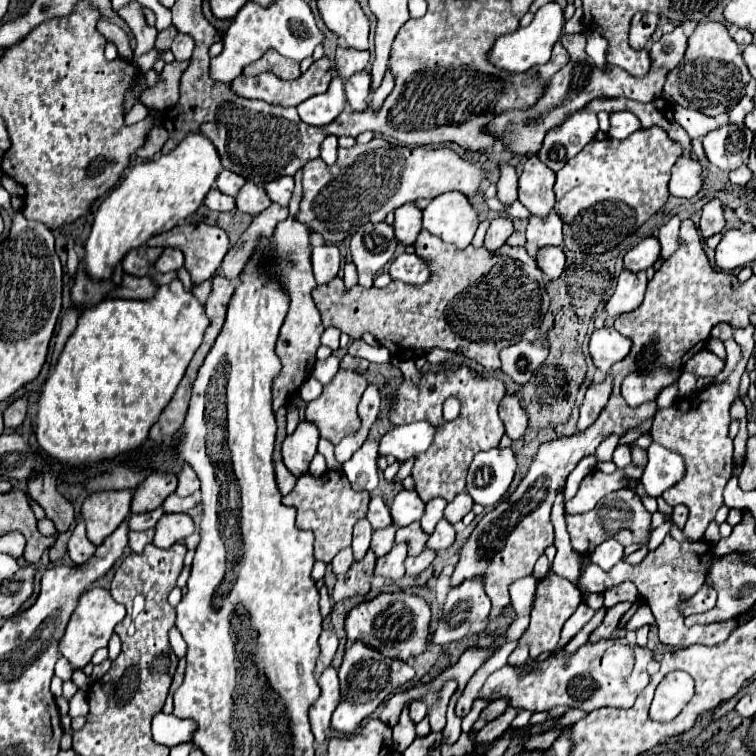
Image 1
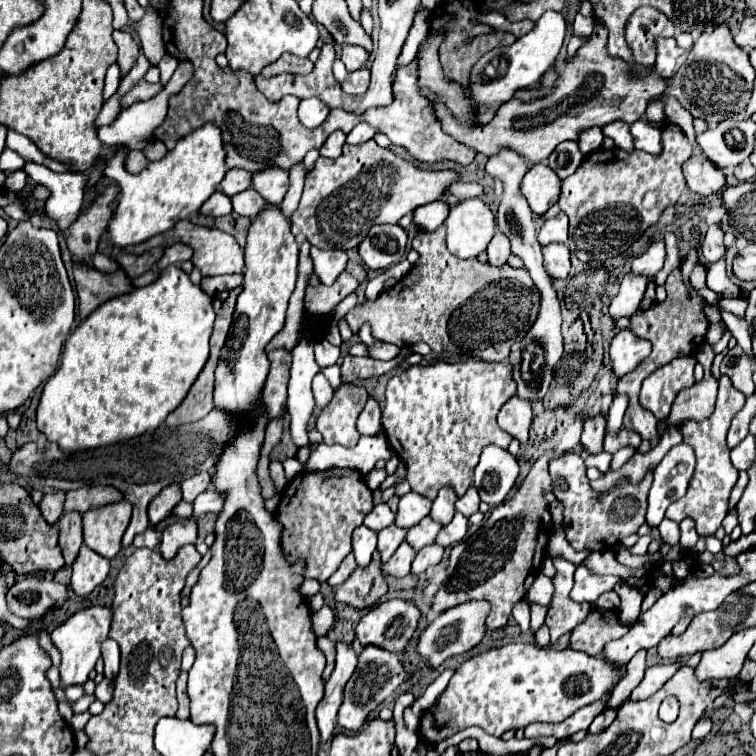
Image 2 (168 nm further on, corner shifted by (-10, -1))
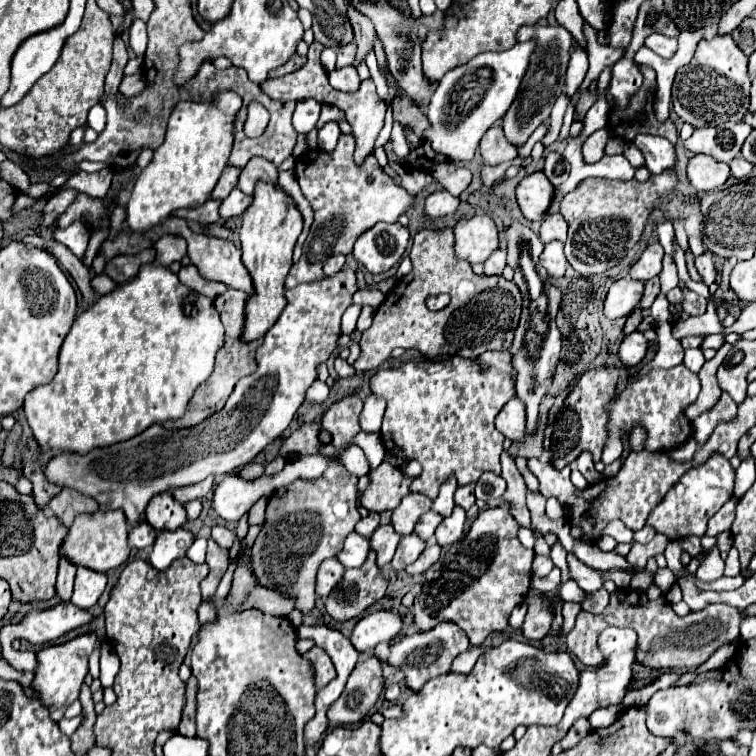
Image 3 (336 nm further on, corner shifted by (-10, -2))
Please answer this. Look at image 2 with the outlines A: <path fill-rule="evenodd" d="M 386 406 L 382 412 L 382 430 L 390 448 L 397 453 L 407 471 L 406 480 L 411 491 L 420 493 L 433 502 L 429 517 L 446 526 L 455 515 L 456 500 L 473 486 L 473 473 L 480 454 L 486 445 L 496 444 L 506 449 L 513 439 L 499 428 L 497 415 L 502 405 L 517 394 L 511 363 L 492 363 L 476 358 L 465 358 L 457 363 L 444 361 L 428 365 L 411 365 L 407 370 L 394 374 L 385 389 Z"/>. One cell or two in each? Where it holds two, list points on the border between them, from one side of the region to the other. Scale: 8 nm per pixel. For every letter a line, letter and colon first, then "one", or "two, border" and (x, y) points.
A: two, border (458, 498), (448, 486), (444, 486), (436, 494), (433, 502)

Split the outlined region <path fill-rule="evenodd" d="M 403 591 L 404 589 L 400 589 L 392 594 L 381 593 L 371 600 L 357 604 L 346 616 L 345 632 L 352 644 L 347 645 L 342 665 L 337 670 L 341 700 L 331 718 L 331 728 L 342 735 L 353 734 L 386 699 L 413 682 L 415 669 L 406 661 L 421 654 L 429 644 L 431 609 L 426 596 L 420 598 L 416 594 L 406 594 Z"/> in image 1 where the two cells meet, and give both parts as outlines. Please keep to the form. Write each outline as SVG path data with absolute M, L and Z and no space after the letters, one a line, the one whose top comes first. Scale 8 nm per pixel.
M404 589L398 592L381 593L373 599L368 599L354 606L345 619L347 639L354 643L360 641L374 648L387 658L408 661L426 650L429 644L431 609L423 598L416 594L406 594Z
M360 641L347 645L343 657L342 665L337 670L341 700L332 713L331 728L342 735L349 735L359 729L393 693L410 686L415 669L405 660L387 658Z

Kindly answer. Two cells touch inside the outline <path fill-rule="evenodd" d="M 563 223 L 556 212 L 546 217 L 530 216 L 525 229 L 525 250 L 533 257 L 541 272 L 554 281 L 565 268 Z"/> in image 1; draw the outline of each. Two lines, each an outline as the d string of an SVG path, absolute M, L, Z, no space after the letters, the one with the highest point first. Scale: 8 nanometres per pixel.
M550 212L546 217L530 216L525 229L525 250L531 257L537 255L540 248L547 246L563 247L563 223L556 212Z
M557 246L540 248L534 259L549 281L554 281L562 275L565 268L565 248Z

